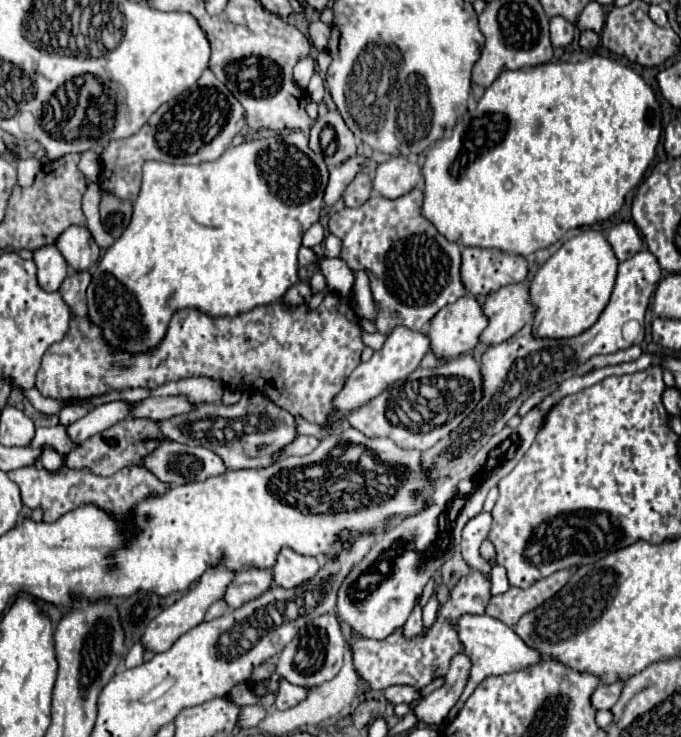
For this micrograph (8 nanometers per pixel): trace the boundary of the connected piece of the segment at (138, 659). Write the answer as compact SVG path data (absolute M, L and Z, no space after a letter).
M138 639L132 647L130 647L130 651L128 651L128 655L126 655L126 667L128 669L132 669L132 667L138 667L144 659L142 659L142 653L144 653L144 647L142 647L142 641Z

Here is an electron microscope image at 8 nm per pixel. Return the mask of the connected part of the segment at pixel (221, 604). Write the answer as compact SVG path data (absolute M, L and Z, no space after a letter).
M220 599L209 607L203 621L211 621L212 619L218 618L222 616L226 610L228 610L228 605L224 600Z

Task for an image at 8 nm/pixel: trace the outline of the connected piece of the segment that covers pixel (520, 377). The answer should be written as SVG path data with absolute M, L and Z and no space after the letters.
M642 249L632 259L626 259L624 263L620 263L616 285L606 309L600 313L598 321L584 333L568 339L536 339L532 335L532 325L528 323L504 343L490 345L480 359L484 395L476 405L476 411L472 411L472 415L468 415L468 419L464 419L464 423L460 423L460 427L452 431L452 435L440 439L440 443L430 447L428 451L422 451L420 461L424 463L424 471L428 471L428 475L432 477L442 477L450 473L450 465L448 465L450 461L474 457L478 449L484 447L484 439L502 431L532 393L544 391L554 383L570 379L576 373L578 365L586 363L594 355L606 355L606 353L616 353L620 349L626 349L628 343L622 337L622 325L628 319L636 319L644 323L646 311L642 309L648 307L660 277L662 277L662 269L658 265L658 259L648 249Z

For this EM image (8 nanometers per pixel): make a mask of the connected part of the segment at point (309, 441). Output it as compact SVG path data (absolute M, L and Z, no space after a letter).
M300 435L300 437L296 437L294 443L290 443L288 447L284 447L284 455L308 455L316 447L318 447L318 439L316 437Z

